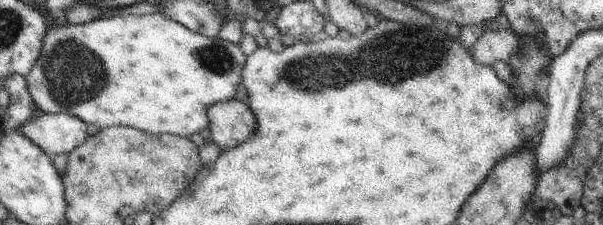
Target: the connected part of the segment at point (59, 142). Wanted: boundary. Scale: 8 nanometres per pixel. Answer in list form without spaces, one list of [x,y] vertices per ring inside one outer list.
[[[37,113],[16,130],[52,160],[60,153],[68,155],[89,136],[86,122],[65,113]]]

